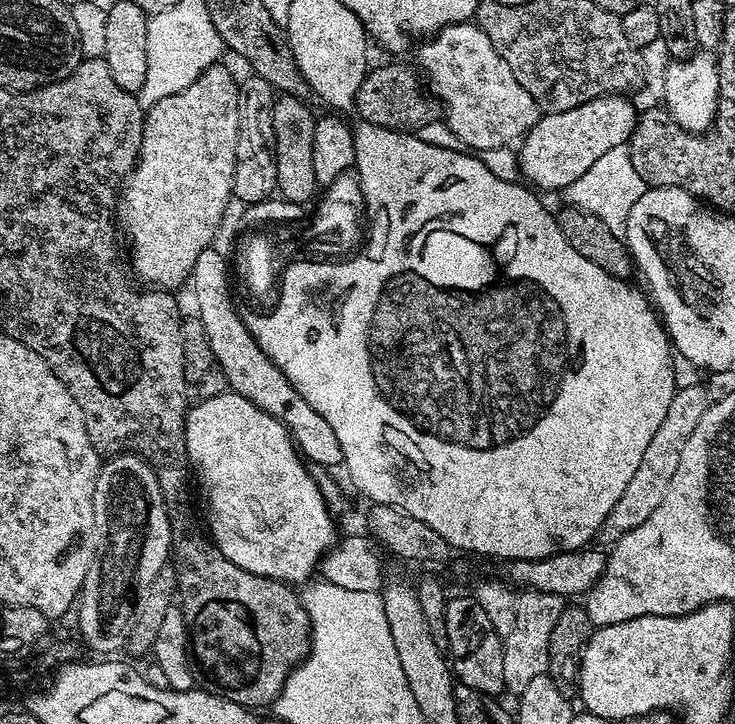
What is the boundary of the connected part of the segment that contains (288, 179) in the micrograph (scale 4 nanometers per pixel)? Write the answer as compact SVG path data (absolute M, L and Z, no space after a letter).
M283 94L277 95L272 102L270 143L272 153L276 155L276 192L289 204L307 205L308 199L318 191L314 178L314 126L317 117L312 116L304 103L299 96Z

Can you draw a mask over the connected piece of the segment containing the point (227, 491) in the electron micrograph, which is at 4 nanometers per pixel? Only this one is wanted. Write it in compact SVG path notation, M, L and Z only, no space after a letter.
M230 390L226 394L218 394L218 398L197 399L189 407L188 416L184 419L184 433L186 434L186 454L191 471L195 479L196 476L200 479L200 488L204 491L205 498L208 499L209 512L208 520L206 516L206 524L210 529L212 543L218 546L218 550L222 550L222 554L227 560L234 562L234 566L242 566L242 570L250 570L250 574L269 576L272 580L283 580L289 586L300 586L311 581L324 553L336 543L338 533L336 533L336 524L332 521L335 520L333 513L329 512L328 503L324 501L324 495L321 494L315 478L312 477L309 465L302 459L292 435L284 429L282 422L270 418L266 410L258 410L254 402L246 402L242 394Z

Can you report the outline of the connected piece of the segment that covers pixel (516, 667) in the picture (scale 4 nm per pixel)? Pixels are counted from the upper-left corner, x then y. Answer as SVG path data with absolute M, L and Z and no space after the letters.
M524 590L517 595L518 615L514 621L514 630L503 637L504 653L502 654L502 678L504 687L512 694L519 694L534 682L534 678L545 675L548 670L548 647L550 646L550 630L554 630L554 622L558 622L558 614L566 607L563 596L555 596L549 592Z

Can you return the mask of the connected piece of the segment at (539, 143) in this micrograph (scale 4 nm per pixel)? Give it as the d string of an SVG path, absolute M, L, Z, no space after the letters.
M624 94L599 96L574 106L574 110L541 115L523 137L519 145L521 148L518 148L518 168L525 176L523 179L537 189L569 188L578 178L582 178L582 174L586 174L586 170L590 170L590 166L594 166L594 162L598 162L598 158L602 158L602 154L614 150L614 146L627 144L638 115L638 108L628 98Z

